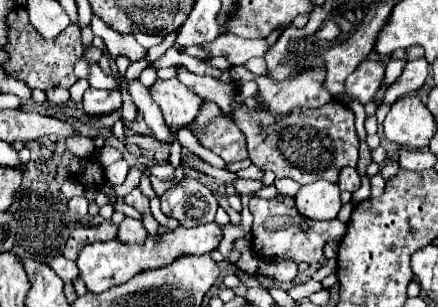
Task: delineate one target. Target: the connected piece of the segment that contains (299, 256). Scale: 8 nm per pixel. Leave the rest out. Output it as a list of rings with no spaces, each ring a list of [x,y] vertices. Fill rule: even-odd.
[[[275,196],[271,200],[265,198],[251,198],[249,210],[253,214],[253,230],[251,230],[251,250],[261,258],[261,260],[271,260],[271,258],[285,258],[293,262],[307,262],[307,264],[317,264],[323,260],[323,246],[327,240],[341,240],[347,226],[343,222],[329,220],[329,222],[317,222],[309,220],[311,228],[309,232],[303,232],[299,228],[299,222],[305,220],[297,208],[295,200],[289,196]]]

